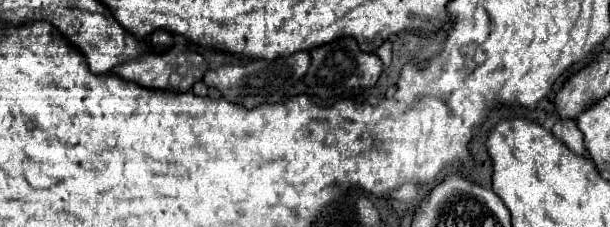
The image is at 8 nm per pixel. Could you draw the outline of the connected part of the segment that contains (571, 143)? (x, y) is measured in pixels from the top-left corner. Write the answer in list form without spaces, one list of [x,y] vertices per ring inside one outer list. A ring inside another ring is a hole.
[[[558,120],[552,128],[552,134],[564,142],[564,146],[568,146],[568,150],[572,150],[574,154],[586,158],[588,150],[584,146],[584,134],[578,130],[574,120]]]

